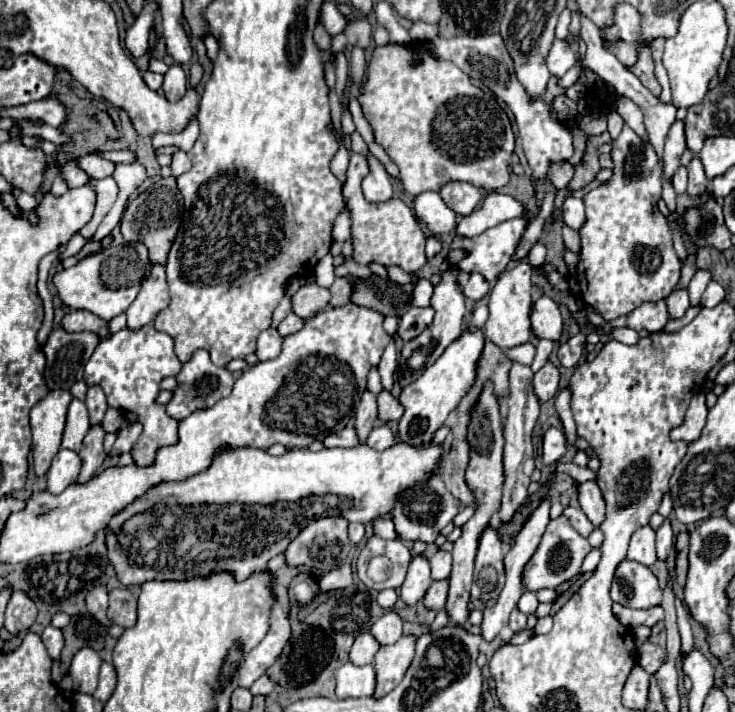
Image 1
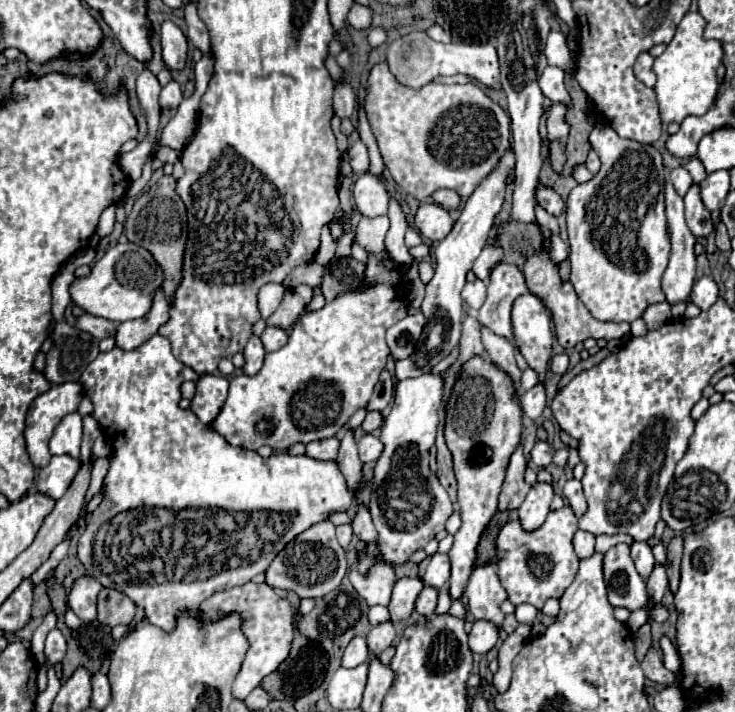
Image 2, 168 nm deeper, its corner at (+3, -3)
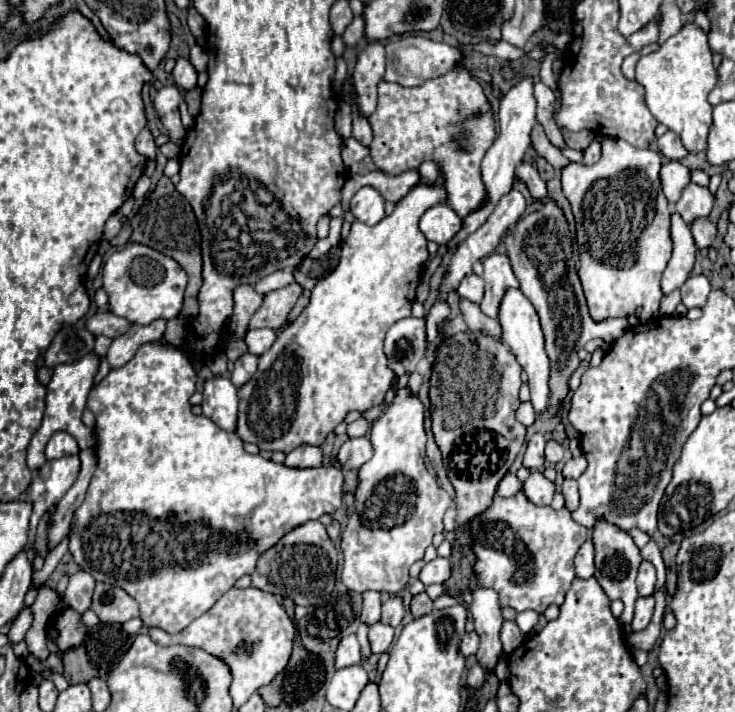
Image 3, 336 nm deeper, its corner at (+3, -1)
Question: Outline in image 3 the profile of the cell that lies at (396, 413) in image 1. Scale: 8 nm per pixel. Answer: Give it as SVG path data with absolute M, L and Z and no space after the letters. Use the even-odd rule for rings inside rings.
M364 417L348 423L348 435L350 437L364 437L364 435L368 435L368 431L370 431L370 421L366 421Z

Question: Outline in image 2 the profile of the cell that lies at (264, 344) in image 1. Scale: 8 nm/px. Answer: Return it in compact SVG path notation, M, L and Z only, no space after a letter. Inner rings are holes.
M256 335L250 337L250 341L244 347L244 359L246 359L246 363L244 363L242 371L248 373L248 375L256 375L260 371L260 367L262 367L264 355L266 355L266 351L262 347L262 341Z

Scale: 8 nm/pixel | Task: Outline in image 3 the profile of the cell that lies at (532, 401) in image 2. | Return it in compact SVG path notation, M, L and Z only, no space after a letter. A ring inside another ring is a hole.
M530 401L520 403L520 407L518 407L518 411L516 411L516 419L518 419L520 423L524 423L526 427L530 427L530 425L536 421L536 411L534 411L534 407L532 407Z

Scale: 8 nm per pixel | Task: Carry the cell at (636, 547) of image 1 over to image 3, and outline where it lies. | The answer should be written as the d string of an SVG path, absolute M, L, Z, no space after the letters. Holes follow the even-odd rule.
M642 561L640 563L636 583L638 583L638 593L640 595L654 593L654 587L656 587L656 569L654 569L654 565L650 561Z

